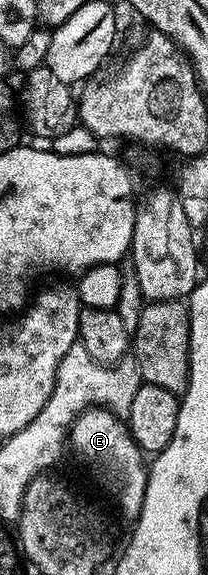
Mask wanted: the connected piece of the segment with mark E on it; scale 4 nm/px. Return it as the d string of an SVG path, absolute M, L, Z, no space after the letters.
M85 409L69 428L67 445L71 453L73 449L74 455L109 488L109 493L117 500L118 507L130 519L141 516L149 471L146 458L139 446L133 442L128 426L122 418L109 409Z

